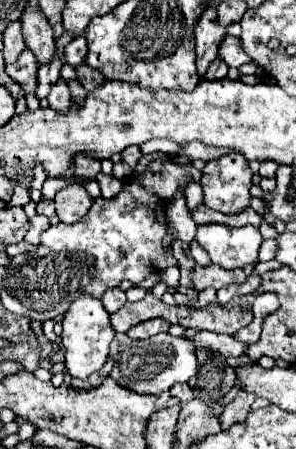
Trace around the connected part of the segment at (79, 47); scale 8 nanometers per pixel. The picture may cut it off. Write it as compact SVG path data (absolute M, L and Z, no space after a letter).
M75 37L71 39L71 43L65 45L63 49L63 57L65 57L65 63L69 63L71 67L77 67L85 61L87 57L87 43L85 43L85 37Z

